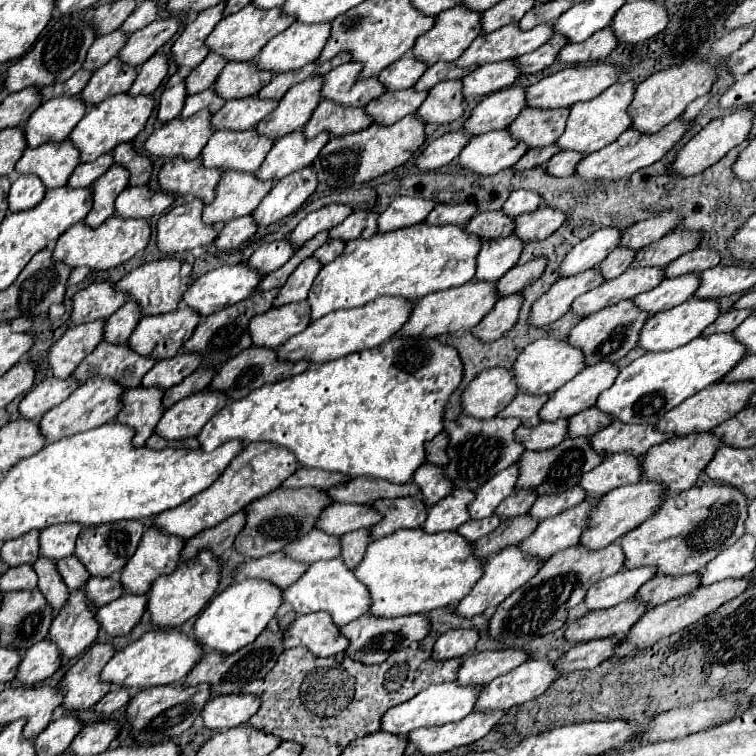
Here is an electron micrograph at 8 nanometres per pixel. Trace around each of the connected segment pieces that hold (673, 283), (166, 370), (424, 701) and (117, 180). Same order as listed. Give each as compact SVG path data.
M685 274L677 278L665 278L657 288L633 298L637 308L643 308L649 316L673 308L693 296L699 286L699 274Z
M175 354L171 360L161 360L155 362L155 366L143 376L141 386L145 388L161 388L167 390L179 382L183 382L183 378L187 378L191 372L197 370L201 362L199 354Z
M443 682L443 684L429 686L427 690L419 692L415 698L387 710L383 714L381 730L391 732L395 736L407 736L407 732L411 732L415 728L429 728L429 726L443 726L449 722L457 722L473 710L479 690L481 690L479 686L459 686L455 682Z
M115 164L101 178L97 178L91 184L93 208L91 208L91 212L83 220L89 228L101 226L113 214L115 196L127 188L127 176L129 176L127 170L123 166Z

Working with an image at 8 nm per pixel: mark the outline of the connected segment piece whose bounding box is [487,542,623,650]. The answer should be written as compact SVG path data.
M617 542L595 552L585 550L583 546L571 546L557 552L527 584L523 584L523 588L515 590L497 606L489 620L489 638L495 640L499 648L523 650L535 638L561 628L567 620L567 612L585 598L585 592L599 580L619 572L619 568L623 568L623 552Z

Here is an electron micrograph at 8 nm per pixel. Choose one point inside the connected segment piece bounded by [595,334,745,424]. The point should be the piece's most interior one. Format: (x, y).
(658, 381)

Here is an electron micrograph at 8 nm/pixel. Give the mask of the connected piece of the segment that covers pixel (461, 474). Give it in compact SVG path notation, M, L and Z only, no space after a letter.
M459 416L457 420L445 420L445 432L449 434L449 444L445 448L449 462L443 466L443 476L451 480L453 488L477 490L487 478L515 464L515 460L523 454L523 446L515 442L513 430L519 426L517 418L491 418L477 420L471 416Z

